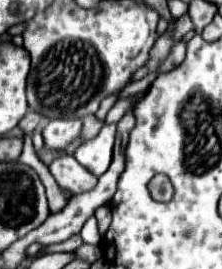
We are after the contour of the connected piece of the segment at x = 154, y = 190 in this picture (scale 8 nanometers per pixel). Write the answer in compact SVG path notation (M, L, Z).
M158 174L158 176L154 176L154 178L150 180L148 190L150 190L152 198L154 198L154 200L160 200L160 202L168 202L168 200L174 196L174 190L172 190L170 180L168 180L166 176L162 176L162 174Z

